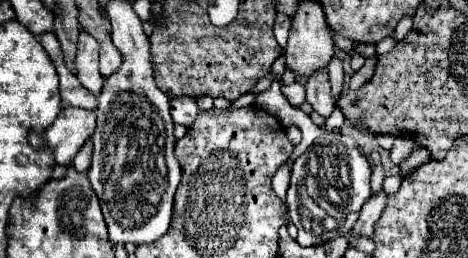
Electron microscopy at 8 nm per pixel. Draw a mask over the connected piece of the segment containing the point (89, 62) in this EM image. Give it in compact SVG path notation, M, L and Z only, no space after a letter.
M81 31L77 43L75 71L81 85L89 93L99 95L99 89L103 89L103 81L105 81L103 75L99 73L99 43L85 31Z

